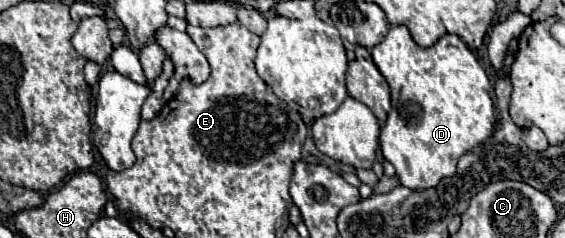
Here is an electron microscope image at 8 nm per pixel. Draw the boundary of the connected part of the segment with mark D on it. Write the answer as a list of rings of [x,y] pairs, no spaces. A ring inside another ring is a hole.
[[[397,25],[389,29],[383,43],[373,47],[371,55],[391,87],[391,111],[397,113],[389,115],[381,129],[383,157],[395,167],[397,179],[401,181],[403,187],[409,187],[413,191],[431,189],[443,177],[455,173],[461,155],[485,143],[493,133],[495,115],[493,115],[493,101],[489,95],[491,81],[485,69],[479,65],[473,51],[467,47],[467,43],[451,33],[443,35],[435,45],[423,49],[411,39],[409,29],[405,25]]]

